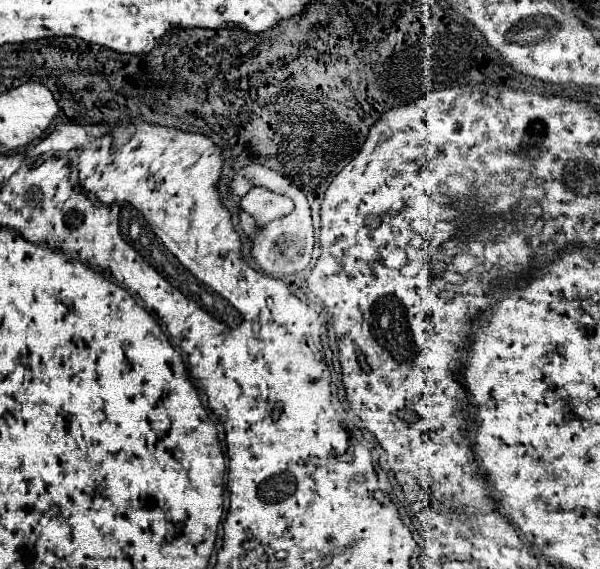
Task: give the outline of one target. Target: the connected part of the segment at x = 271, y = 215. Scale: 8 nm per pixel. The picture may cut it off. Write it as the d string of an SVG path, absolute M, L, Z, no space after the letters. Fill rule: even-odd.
M252 188L244 200L242 200L242 208L246 212L250 212L258 224L266 224L278 216L284 216L288 212L292 212L294 202L286 196L278 196L266 188Z

